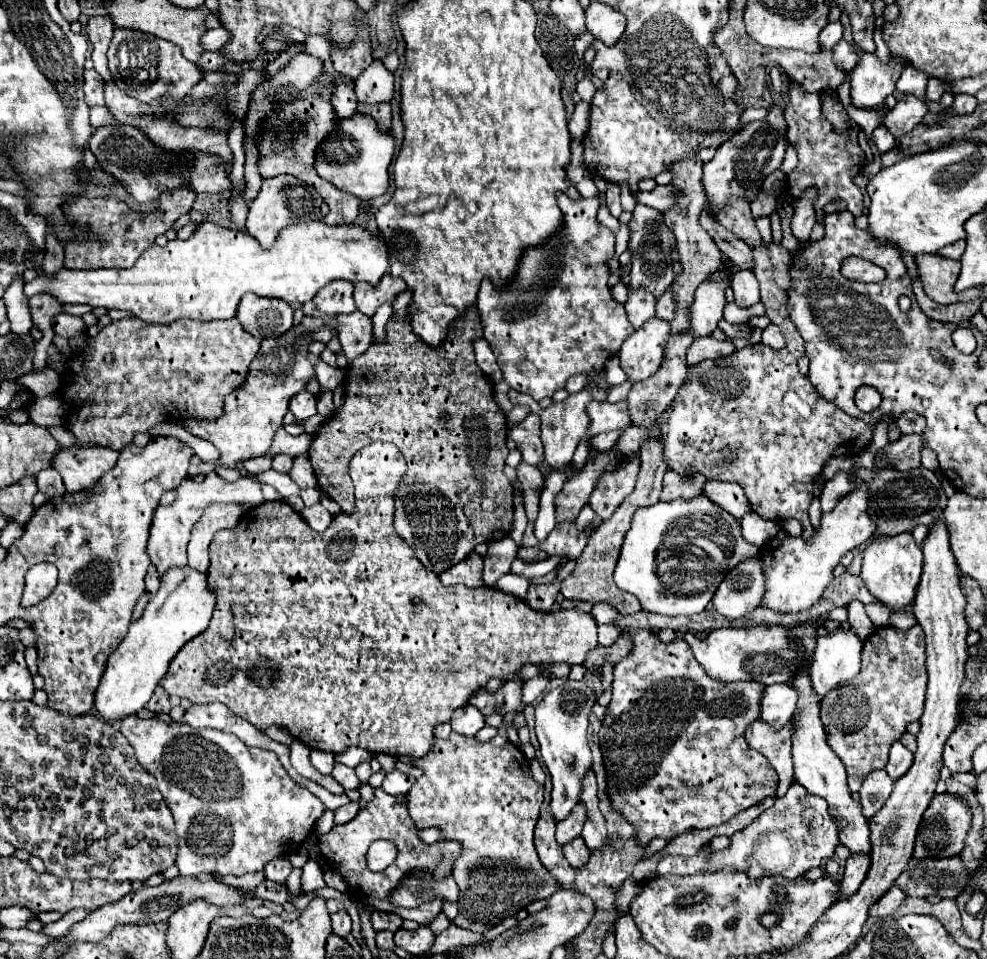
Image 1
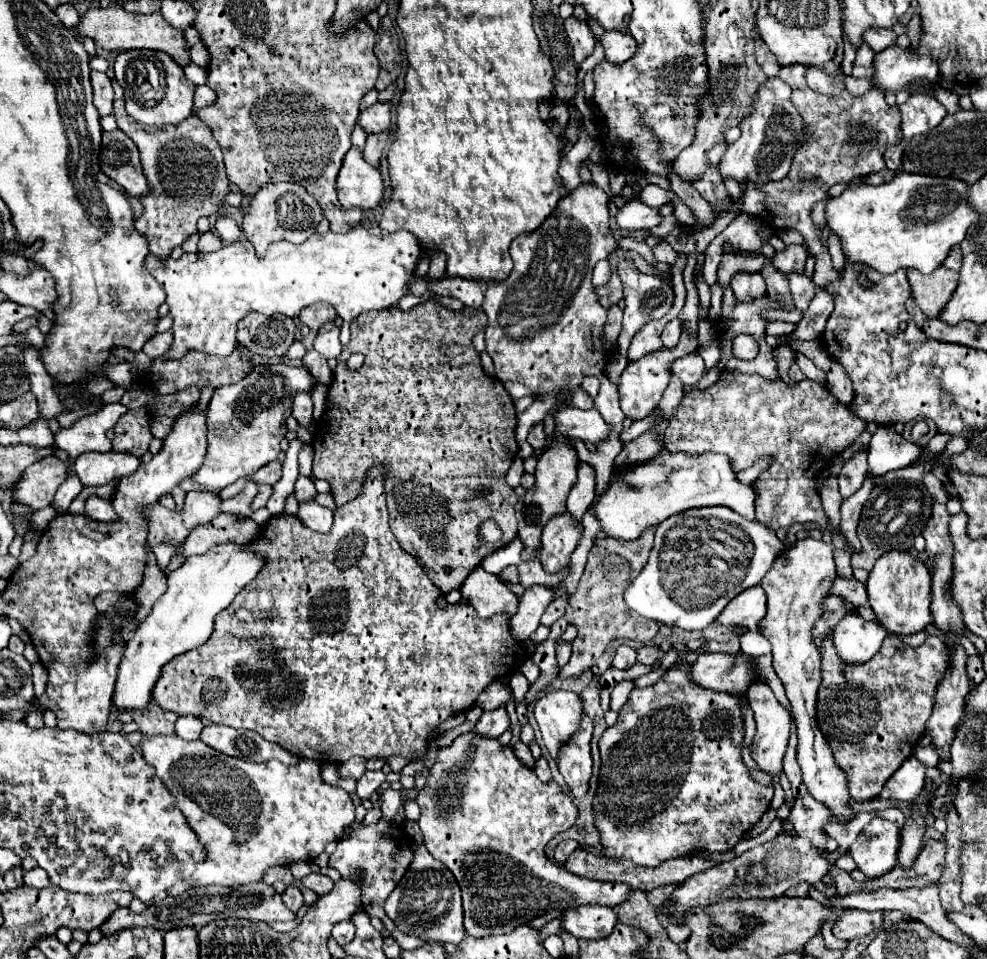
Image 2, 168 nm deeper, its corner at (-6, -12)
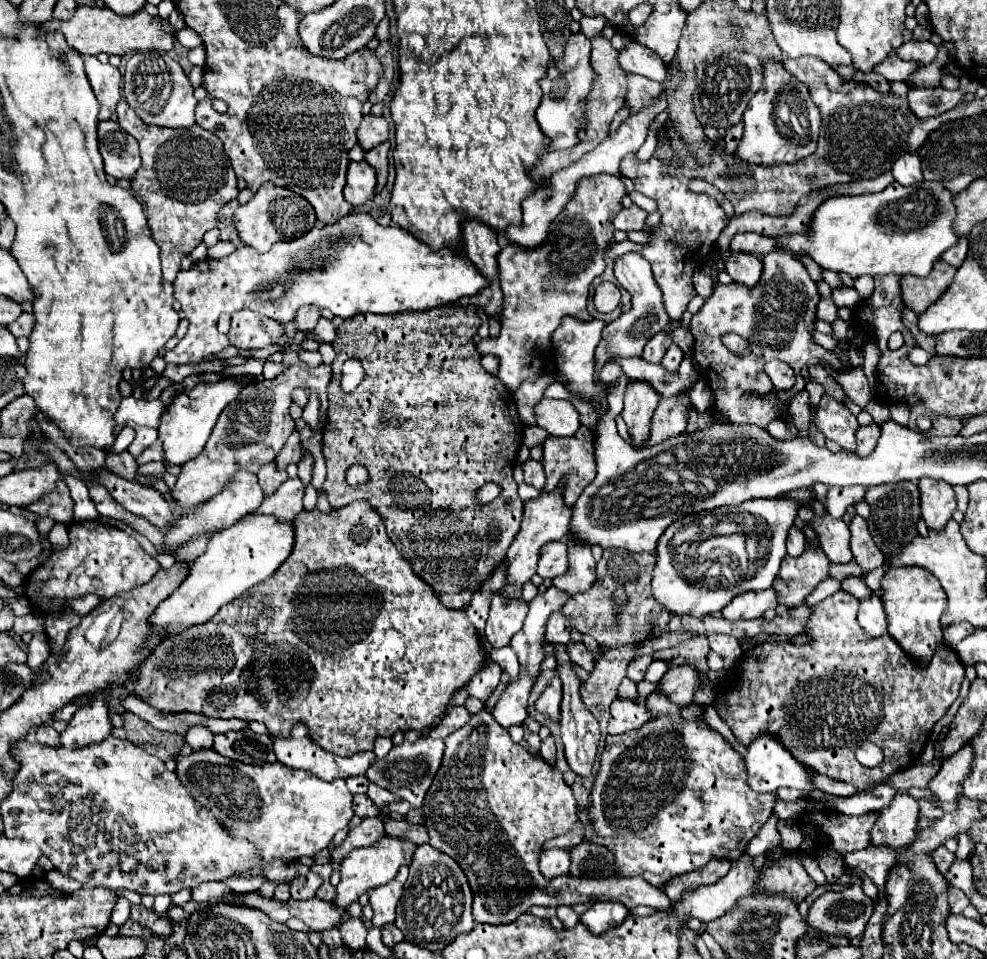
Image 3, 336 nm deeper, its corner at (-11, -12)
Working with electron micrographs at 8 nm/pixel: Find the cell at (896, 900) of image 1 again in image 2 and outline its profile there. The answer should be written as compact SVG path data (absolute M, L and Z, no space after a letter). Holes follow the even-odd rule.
M845 910L833 924L833 934L841 940L853 940L857 936L871 934L873 928L881 926L883 912L861 912L861 910Z

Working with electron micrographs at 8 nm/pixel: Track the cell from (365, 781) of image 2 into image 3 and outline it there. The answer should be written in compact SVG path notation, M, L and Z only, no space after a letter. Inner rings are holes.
M370 782L370 788L368 788L368 796L378 808L384 808L386 804L400 800L398 796L392 796L392 792L388 792L386 788L376 788L376 784L372 784L372 782Z

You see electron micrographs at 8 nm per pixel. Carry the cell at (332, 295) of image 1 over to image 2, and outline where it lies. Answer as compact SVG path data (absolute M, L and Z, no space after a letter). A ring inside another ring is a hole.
M311 304L307 308L303 308L303 312L299 314L301 324L309 326L313 332L317 332L321 326L325 326L327 322L335 320L335 310L329 304Z

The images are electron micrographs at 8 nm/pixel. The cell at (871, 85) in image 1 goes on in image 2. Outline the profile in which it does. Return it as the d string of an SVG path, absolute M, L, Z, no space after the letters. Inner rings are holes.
M889 46L883 52L875 56L875 76L877 82L875 88L887 92L901 92L907 90L907 84L911 84L917 78L939 78L939 64L931 56L921 56L911 52L909 48L901 46Z

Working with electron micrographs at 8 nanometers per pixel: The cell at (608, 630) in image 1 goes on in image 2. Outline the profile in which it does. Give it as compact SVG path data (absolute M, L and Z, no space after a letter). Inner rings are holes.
M625 644L617 648L615 658L613 658L613 666L615 666L615 668L627 670L627 668L631 668L635 662L637 662L637 652L635 652L635 648L625 646Z

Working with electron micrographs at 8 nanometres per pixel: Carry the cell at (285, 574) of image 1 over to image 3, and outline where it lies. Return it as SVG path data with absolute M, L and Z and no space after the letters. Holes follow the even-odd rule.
M364 500L352 502L344 508L332 510L330 514L324 514L320 510L306 512L302 510L294 520L294 532L296 532L296 544L292 548L292 556L284 562L284 568L276 570L274 576L264 580L264 584L258 584L252 588L246 596L242 596L236 602L238 614L234 618L234 602L224 606L210 622L190 628L174 638L166 638L160 648L156 648L142 664L138 678L134 682L132 692L140 696L150 706L162 710L162 712L194 712L208 718L240 718L240 720L258 720L264 722L268 732L276 738L288 738L292 734L292 728L296 724L308 726L310 740L324 748L326 752L332 752L336 756L352 756L356 752L372 752L376 738L392 738L396 732L426 732L436 720L442 718L448 702L452 700L454 692L464 688L480 670L480 666L486 664L486 650L480 644L480 634L474 628L474 624L466 618L460 610L450 610L440 604L436 592L428 588L414 572L412 566L402 558L402 554L396 550L392 540L388 538L388 532L384 528L382 516Z

